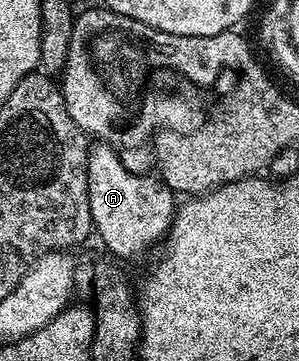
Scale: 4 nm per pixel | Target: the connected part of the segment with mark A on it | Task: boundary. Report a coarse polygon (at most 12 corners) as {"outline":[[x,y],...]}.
{"outline":[[90,148],[96,236],[137,257],[168,234],[173,190]]}

